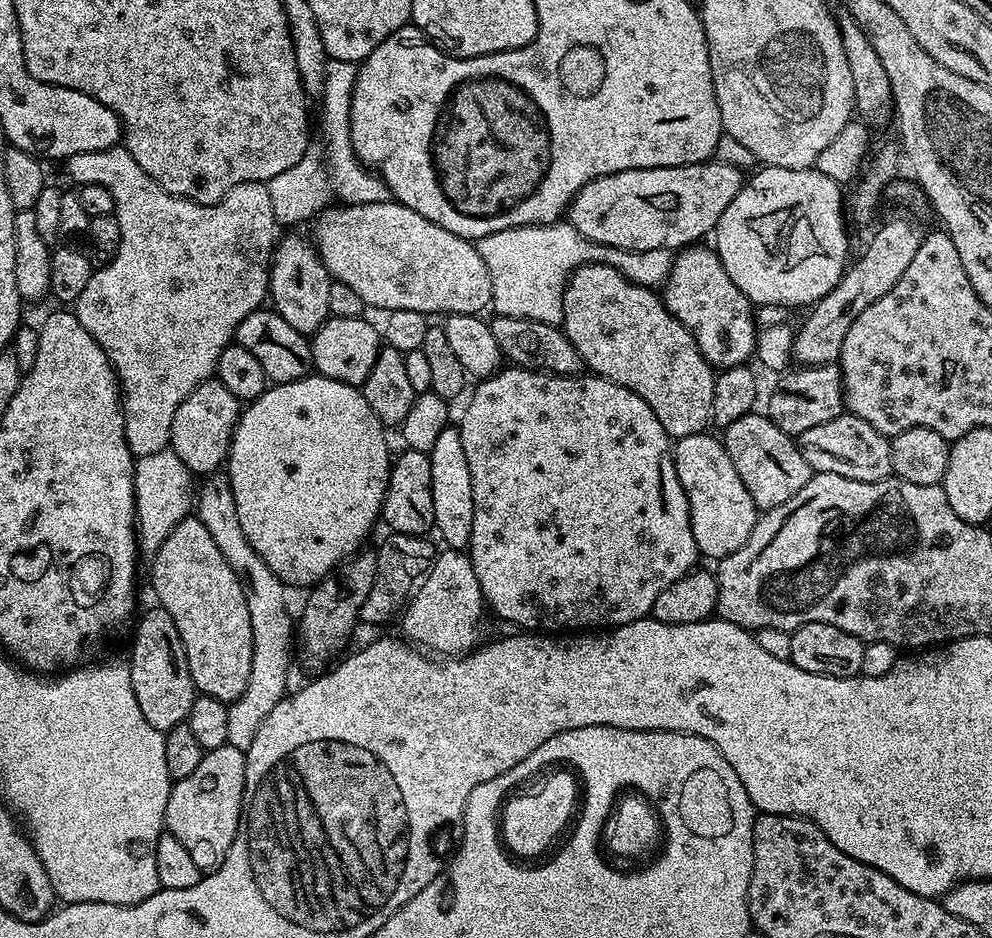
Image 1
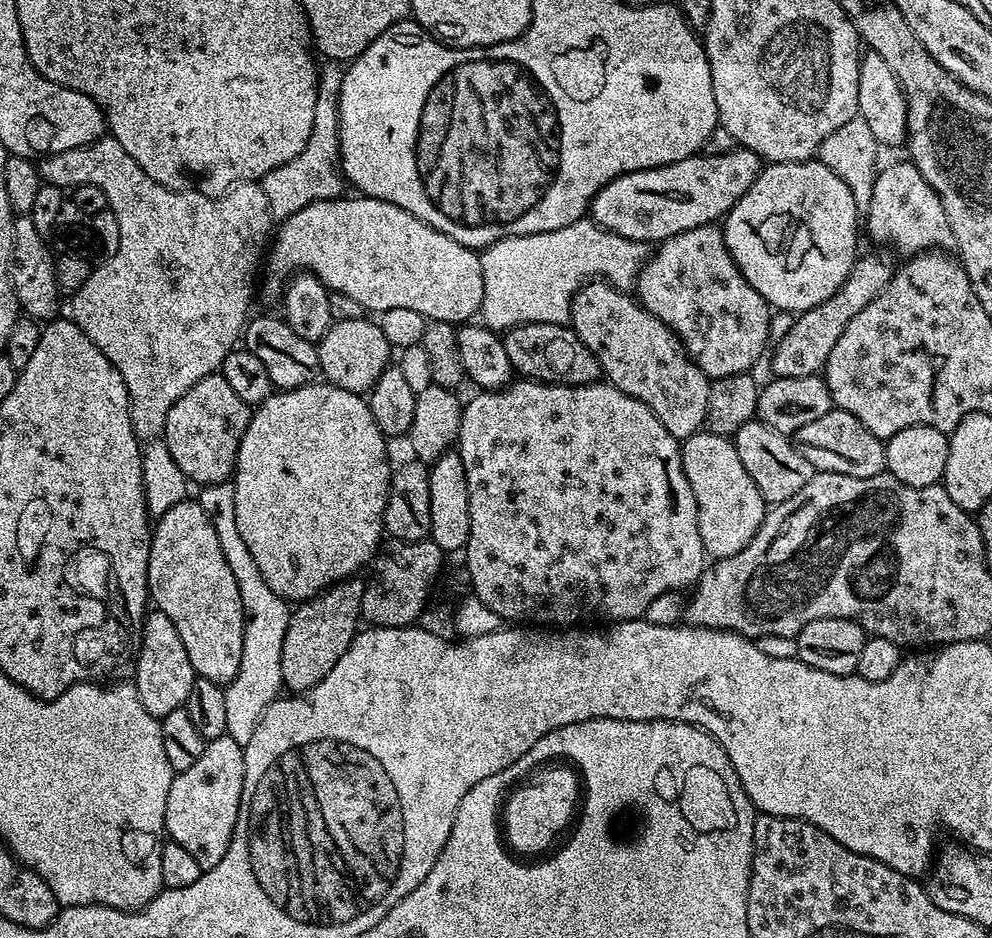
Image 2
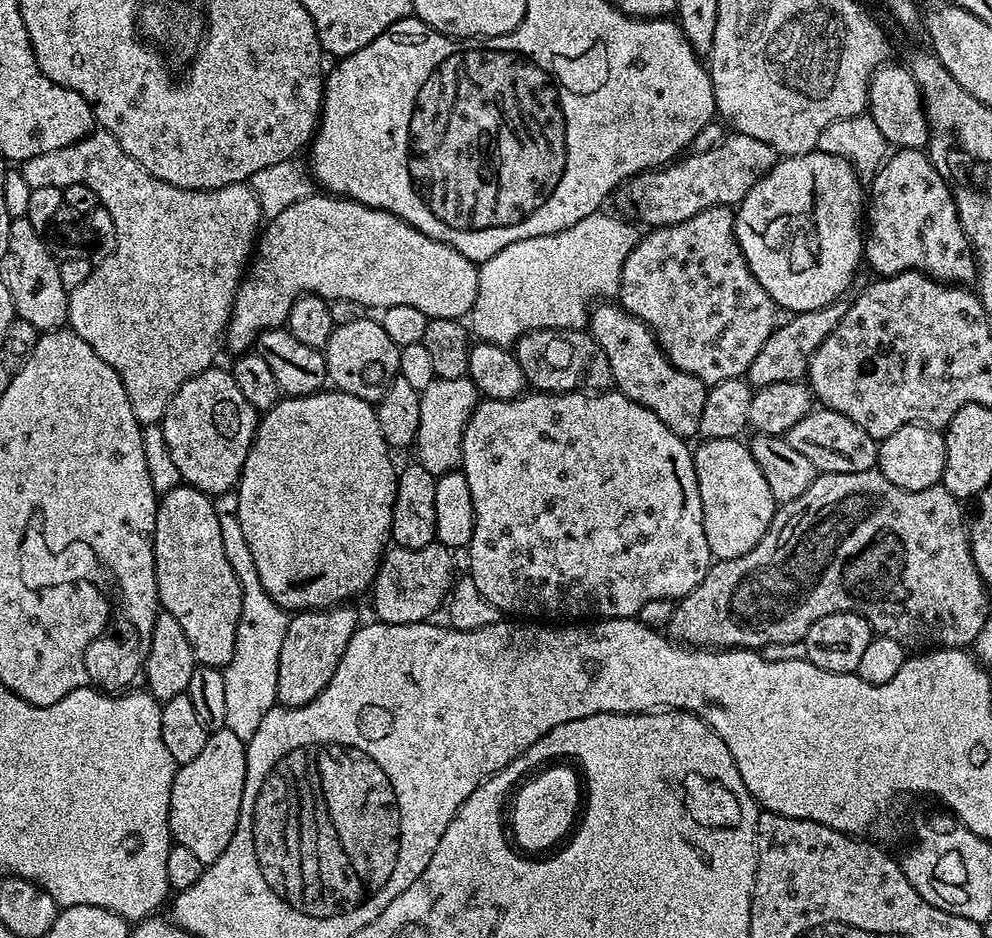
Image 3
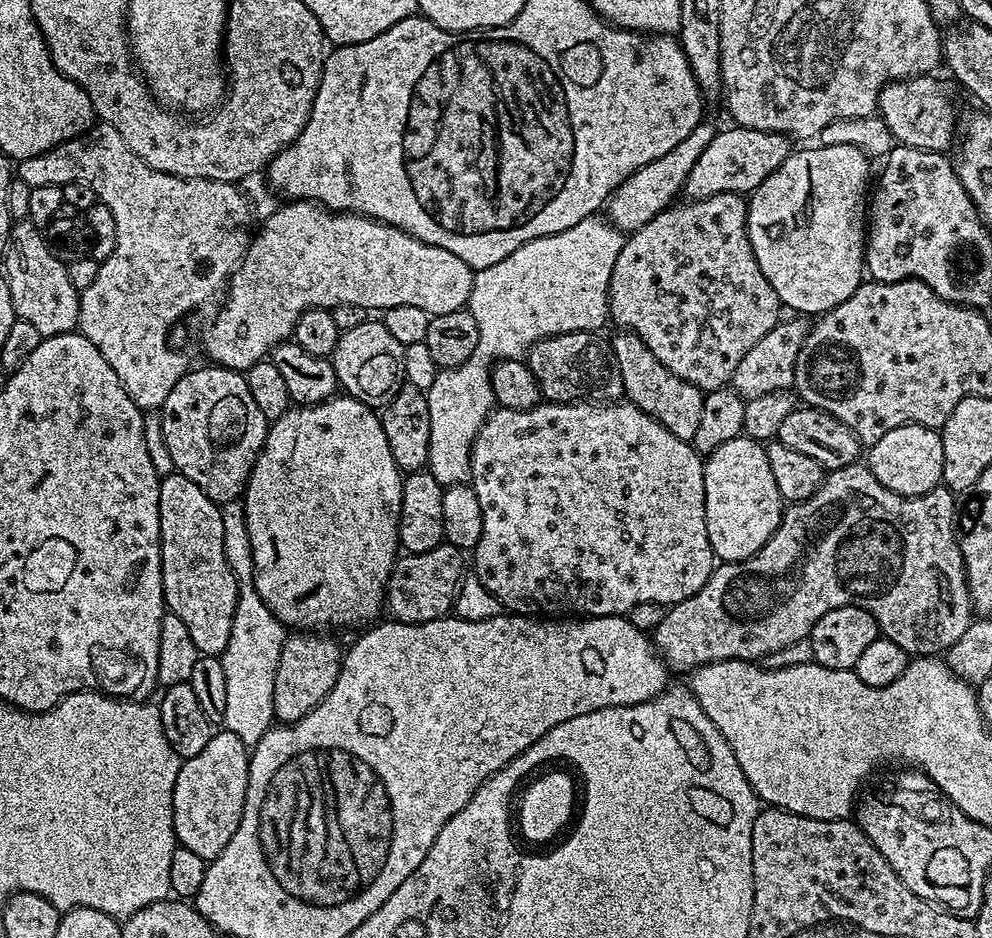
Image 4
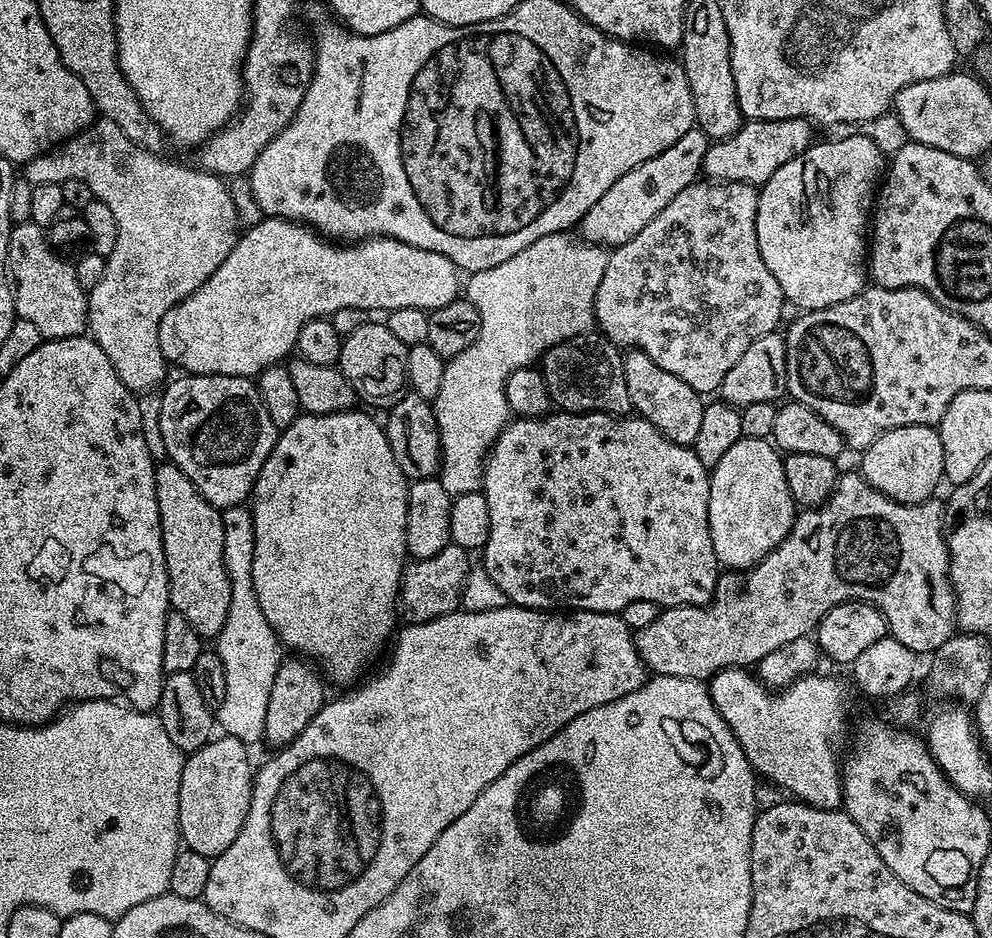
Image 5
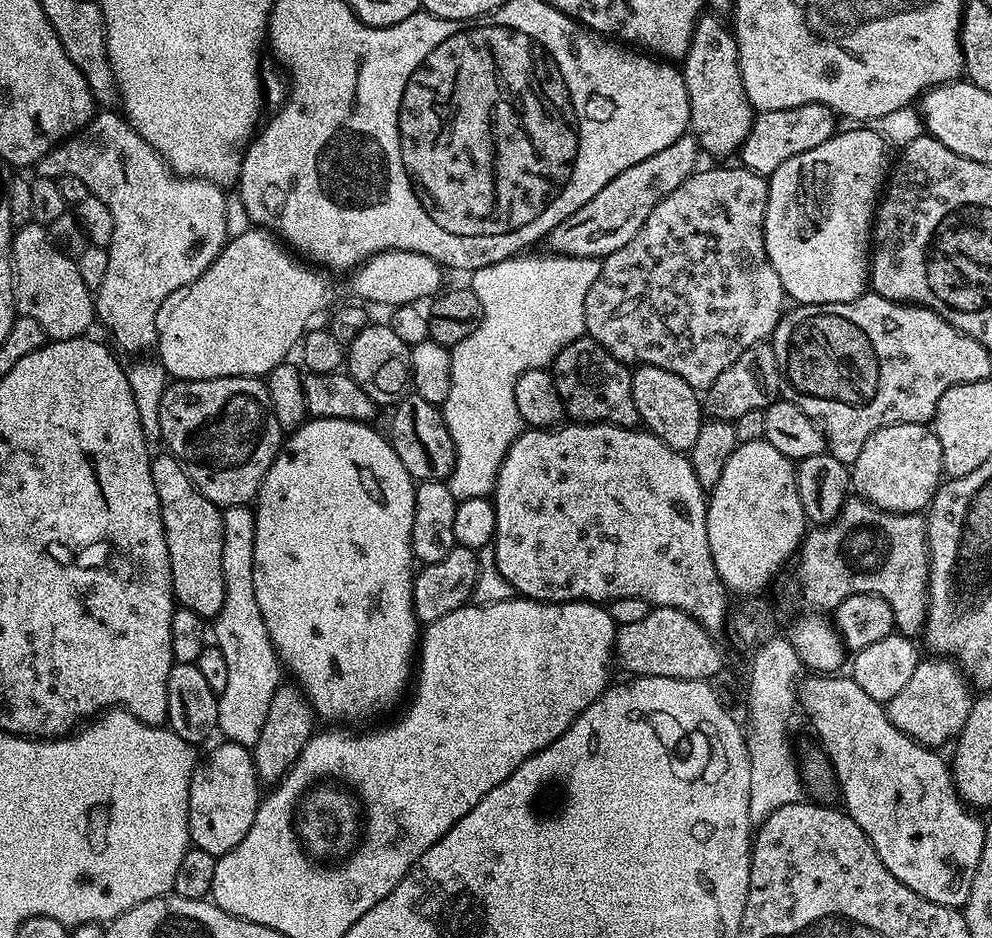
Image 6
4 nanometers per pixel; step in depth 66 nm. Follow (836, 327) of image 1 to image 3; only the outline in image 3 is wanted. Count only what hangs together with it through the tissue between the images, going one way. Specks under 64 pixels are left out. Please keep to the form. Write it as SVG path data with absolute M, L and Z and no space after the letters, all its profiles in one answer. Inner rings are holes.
M844 302L828 304L816 312L801 312L791 323L775 328L770 338L766 338L766 346L758 350L758 358L750 362L746 373L748 383L753 389L757 389L770 386L774 382L803 381L808 375L808 363L814 350L818 350L818 346L828 337L828 333L834 330L834 326L838 326L838 322L842 322L847 309L848 304Z

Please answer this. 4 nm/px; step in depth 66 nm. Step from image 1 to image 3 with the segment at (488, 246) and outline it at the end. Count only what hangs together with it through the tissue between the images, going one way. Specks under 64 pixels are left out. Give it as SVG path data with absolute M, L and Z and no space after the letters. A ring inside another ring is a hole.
M601 210L574 222L561 232L546 234L538 238L526 238L498 250L494 258L479 265L478 294L470 313L470 328L486 344L515 345L516 341L528 332L543 328L580 330L588 323L590 309L594 302L606 298L609 292L615 293L618 281L622 278L622 268L638 239L637 225L615 220Z

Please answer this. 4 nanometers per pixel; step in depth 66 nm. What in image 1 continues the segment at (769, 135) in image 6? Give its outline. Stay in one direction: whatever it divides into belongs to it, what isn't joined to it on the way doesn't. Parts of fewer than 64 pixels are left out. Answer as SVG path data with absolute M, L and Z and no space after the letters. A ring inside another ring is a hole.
M718 159L704 160L700 164L670 166L669 168L643 168L622 170L618 174L592 180L574 197L566 213L567 223L573 224L588 240L604 244L611 250L645 252L670 248L683 250L695 245L704 235L715 233L716 223L722 218L722 210L734 202L744 186L745 173Z

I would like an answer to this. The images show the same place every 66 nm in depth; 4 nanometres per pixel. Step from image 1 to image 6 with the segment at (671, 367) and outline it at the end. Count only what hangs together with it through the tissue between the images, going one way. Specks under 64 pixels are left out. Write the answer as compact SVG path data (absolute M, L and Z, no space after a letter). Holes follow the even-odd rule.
M649 364L639 365L632 372L632 389L634 406L638 406L640 424L647 431L662 438L662 442L666 442L666 446L670 446L676 452L691 453L698 438L698 430L702 430L706 419L701 393L692 388L690 382L678 378L678 374Z

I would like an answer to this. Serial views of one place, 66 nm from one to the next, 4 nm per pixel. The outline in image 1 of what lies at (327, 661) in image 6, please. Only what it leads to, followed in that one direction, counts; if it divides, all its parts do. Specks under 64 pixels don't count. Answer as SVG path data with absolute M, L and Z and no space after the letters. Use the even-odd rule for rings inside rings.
M309 374L301 380L285 384L272 384L257 400L251 401L241 411L226 461L226 475L234 494L234 510L238 510L238 526L242 526L246 542L254 546L258 558L262 558L262 562L266 562L266 566L274 570L274 574L284 585L292 587L293 584L296 588L305 587L304 589L315 586L348 557L361 551L363 544L360 543L371 534L376 520L378 524L378 517L384 507L384 495L388 489L390 455L388 456L388 440L384 437L384 432L385 425L380 423L374 410L370 410L370 402L366 402L363 391L357 385L331 380L319 374Z

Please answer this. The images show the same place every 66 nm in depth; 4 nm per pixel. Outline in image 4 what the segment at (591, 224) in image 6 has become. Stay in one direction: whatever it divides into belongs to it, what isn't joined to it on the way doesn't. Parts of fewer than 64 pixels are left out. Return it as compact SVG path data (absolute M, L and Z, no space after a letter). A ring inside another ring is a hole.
M702 122L694 126L694 130L690 130L690 134L682 138L678 146L674 146L674 150L669 150L668 153L662 154L662 158L642 166L642 170L630 174L626 182L622 182L612 191L606 205L606 216L613 226L625 234L637 232L642 226L646 226L646 222L650 222L659 212L669 207L677 199L676 195L681 195L690 170L694 170L694 162L698 162L698 157L716 137L717 125L708 123Z

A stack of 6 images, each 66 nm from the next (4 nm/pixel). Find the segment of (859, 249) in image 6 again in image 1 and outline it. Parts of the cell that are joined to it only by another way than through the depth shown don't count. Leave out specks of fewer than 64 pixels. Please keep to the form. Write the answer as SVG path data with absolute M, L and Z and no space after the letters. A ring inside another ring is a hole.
M764 166L745 179L734 202L722 210L722 218L716 223L714 251L726 274L730 274L730 280L738 286L738 290L742 290L742 294L746 294L753 305L811 306L830 294L834 286L838 286L850 260L848 232L844 229L846 200L840 197L840 192L841 185L826 178L826 174L822 174L815 166L802 170Z

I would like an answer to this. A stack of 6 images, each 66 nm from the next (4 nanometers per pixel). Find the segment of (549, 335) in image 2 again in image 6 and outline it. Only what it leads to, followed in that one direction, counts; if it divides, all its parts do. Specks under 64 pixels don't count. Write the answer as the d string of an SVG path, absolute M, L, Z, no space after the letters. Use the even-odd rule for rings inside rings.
M585 334L570 342L552 360L550 371L558 398L562 398L565 413L573 421L585 424L617 424L623 428L634 428L640 424L638 406L634 406L632 372L610 350Z

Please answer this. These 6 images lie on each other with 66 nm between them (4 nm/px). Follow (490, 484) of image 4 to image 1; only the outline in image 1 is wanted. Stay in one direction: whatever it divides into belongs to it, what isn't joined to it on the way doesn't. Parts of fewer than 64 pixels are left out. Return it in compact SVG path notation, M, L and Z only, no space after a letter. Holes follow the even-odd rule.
M504 366L493 376L483 377L477 384L480 385L473 390L472 401L465 406L464 417L458 421L458 427L462 434L462 447L466 449L466 462L470 466L470 486L474 490L474 526L466 551L468 557L472 559L472 569L478 578L478 586L482 590L484 601L490 609L491 615L493 612L494 615L501 616L506 623L517 624L520 627L517 629L520 630L600 630L605 626L629 624L635 620L645 619L651 613L658 594L662 594L662 590L666 590L666 586L687 576L697 567L696 560L698 561L694 534L690 526L690 506L686 494L682 490L682 482L678 482L678 470L674 470L673 445L670 443L669 434L662 426L662 422L658 422L658 418L654 418L654 410L650 410L650 406L646 406L646 402L642 402L642 398L638 398L638 394L595 374L555 376L552 372L532 372L528 368Z

